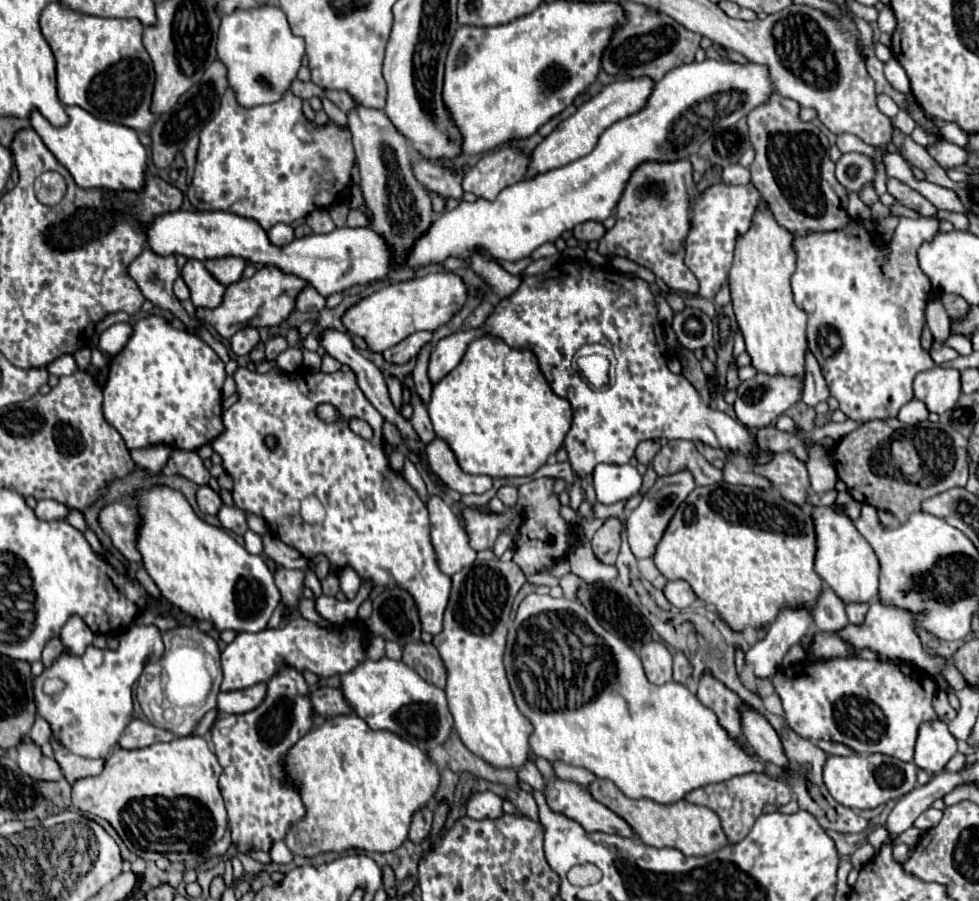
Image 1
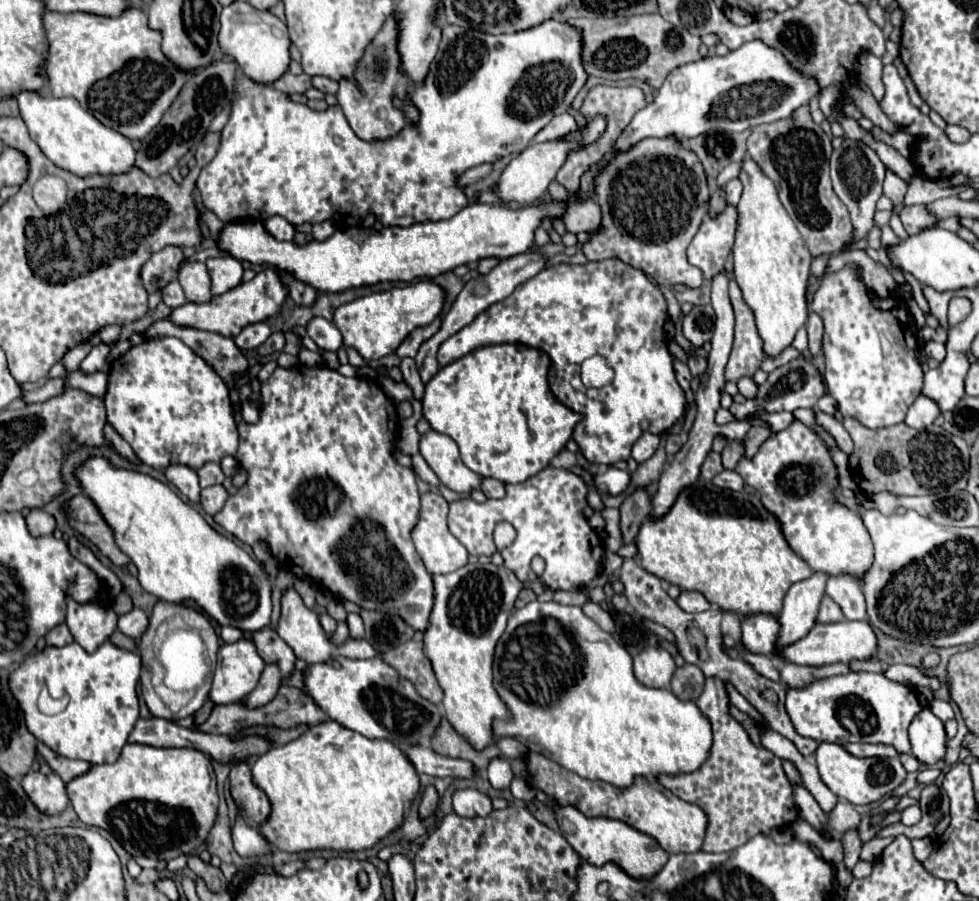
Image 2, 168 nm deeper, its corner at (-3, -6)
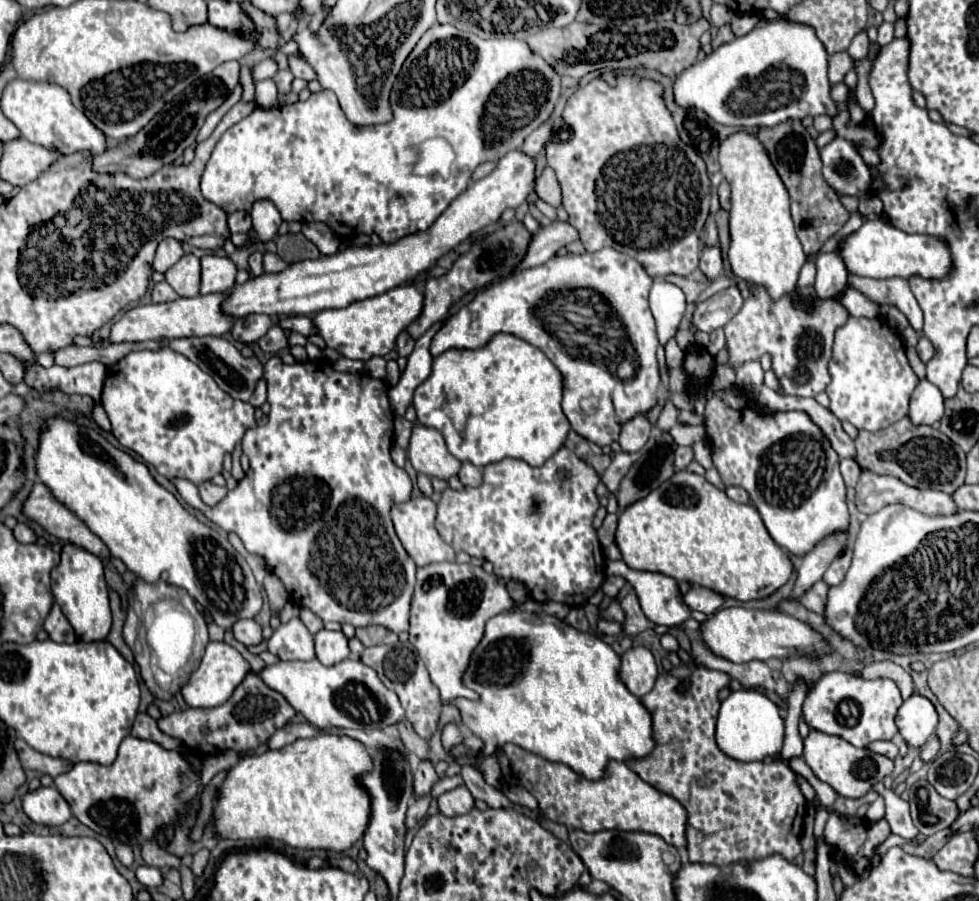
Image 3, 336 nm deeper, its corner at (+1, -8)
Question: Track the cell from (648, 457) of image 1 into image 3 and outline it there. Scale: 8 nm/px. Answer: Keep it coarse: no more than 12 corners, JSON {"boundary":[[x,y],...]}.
{"boundary":[[642,415],[624,423],[622,451],[640,451],[652,425]]}

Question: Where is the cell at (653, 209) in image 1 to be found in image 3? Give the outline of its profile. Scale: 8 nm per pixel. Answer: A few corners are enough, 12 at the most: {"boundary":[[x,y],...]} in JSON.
{"boundary":[[592,79],[548,167],[584,249],[692,275],[706,165],[662,87]]}

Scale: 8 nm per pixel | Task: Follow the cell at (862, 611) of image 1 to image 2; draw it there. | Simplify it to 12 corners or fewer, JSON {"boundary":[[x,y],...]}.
{"boundary":[[852,575],[830,577],[826,593],[846,619],[866,619],[866,601]]}

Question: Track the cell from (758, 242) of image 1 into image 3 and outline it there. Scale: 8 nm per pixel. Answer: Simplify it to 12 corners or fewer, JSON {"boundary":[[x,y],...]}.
{"boundary":[[756,135],[720,145],[732,187],[728,261],[772,301],[806,255]]}

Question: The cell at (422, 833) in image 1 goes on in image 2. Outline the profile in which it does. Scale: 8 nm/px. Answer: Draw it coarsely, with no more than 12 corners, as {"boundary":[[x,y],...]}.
{"boundary":[[432,785],[424,789],[420,817],[430,817],[438,807],[438,791]]}

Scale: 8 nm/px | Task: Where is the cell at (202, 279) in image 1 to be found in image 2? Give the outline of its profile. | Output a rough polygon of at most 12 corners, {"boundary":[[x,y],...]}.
{"boundary":[[184,263],[178,281],[192,303],[212,299],[204,263]]}

